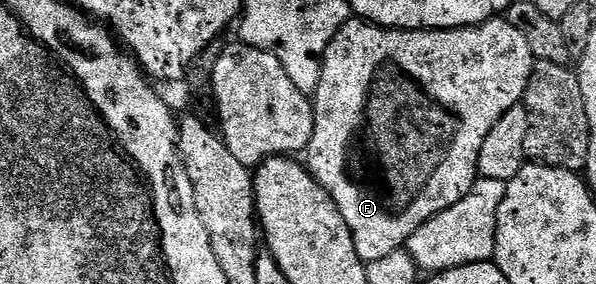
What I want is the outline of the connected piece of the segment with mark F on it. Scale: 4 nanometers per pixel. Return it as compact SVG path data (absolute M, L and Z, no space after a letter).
M351 19L340 27L340 31L336 31L332 43L328 43L326 54L322 57L320 83L312 95L314 130L304 154L304 161L310 174L333 199L344 223L348 225L361 261L369 263L384 259L384 255L399 252L405 246L406 240L424 223L428 223L428 219L440 215L440 211L460 203L460 199L468 195L474 182L479 180L480 147L484 147L488 131L492 131L492 127L500 123L505 113L522 104L522 97L532 79L535 60L532 47L528 47L528 41L522 31L512 27L512 23L504 19L483 21L481 25L469 25L467 29L386 29L382 25Z

